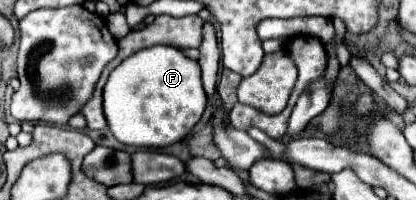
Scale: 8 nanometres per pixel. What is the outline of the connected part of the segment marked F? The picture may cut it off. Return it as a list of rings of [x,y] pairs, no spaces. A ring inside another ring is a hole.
[[[152,46],[128,56],[128,60],[120,62],[110,72],[108,82],[104,86],[104,116],[110,132],[118,142],[136,148],[166,148],[170,144],[182,142],[202,118],[204,108],[206,94],[202,88],[198,62],[190,60],[178,48],[172,46]]]

